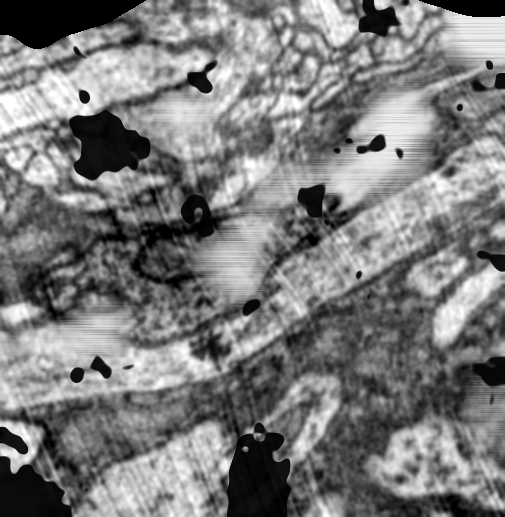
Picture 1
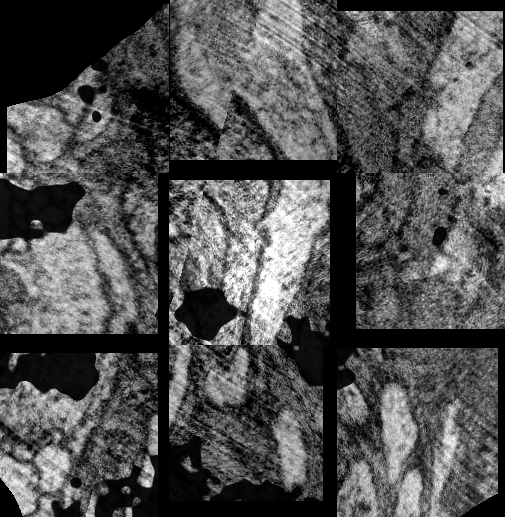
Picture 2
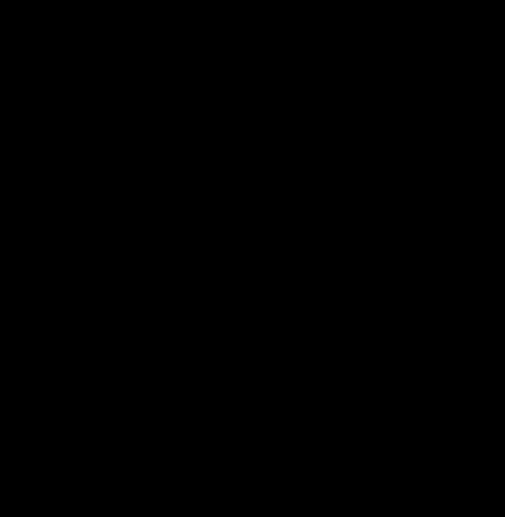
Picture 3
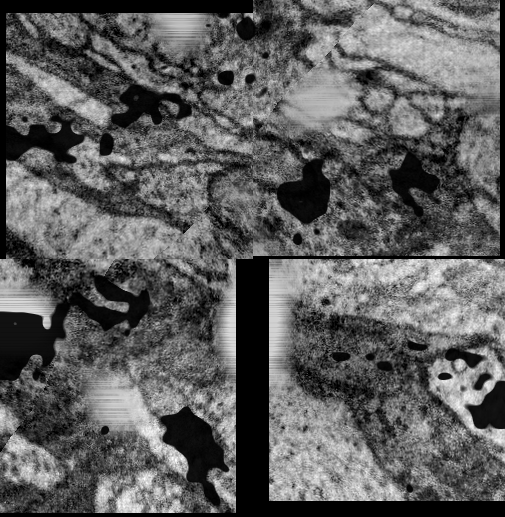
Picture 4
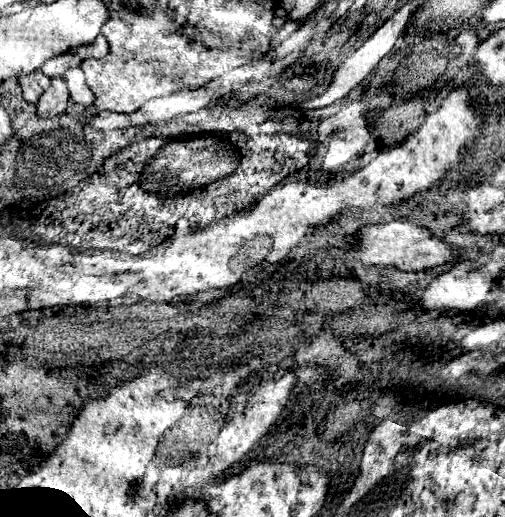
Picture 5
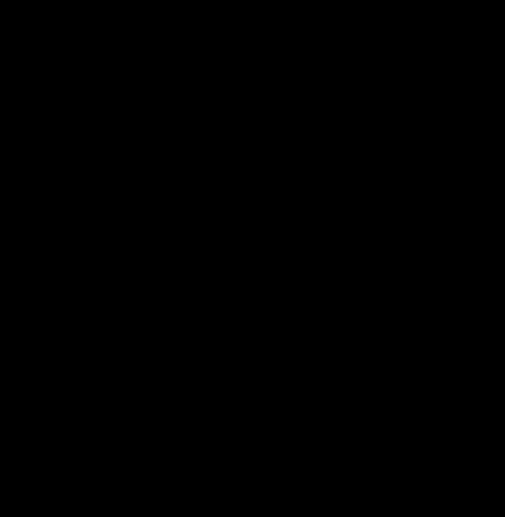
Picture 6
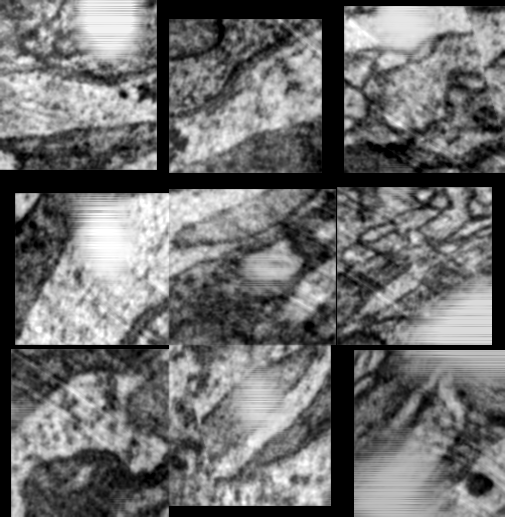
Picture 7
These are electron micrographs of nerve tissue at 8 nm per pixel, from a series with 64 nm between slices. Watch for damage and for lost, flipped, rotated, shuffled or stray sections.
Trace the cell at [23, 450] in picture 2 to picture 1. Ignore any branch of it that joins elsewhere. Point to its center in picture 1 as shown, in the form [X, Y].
[286, 35]

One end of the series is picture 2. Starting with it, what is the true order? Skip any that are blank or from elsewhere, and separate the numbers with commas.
2, 5, 4, 1, 7

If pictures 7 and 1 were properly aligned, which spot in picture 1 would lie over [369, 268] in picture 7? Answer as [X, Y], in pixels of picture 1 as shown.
[233, 149]

